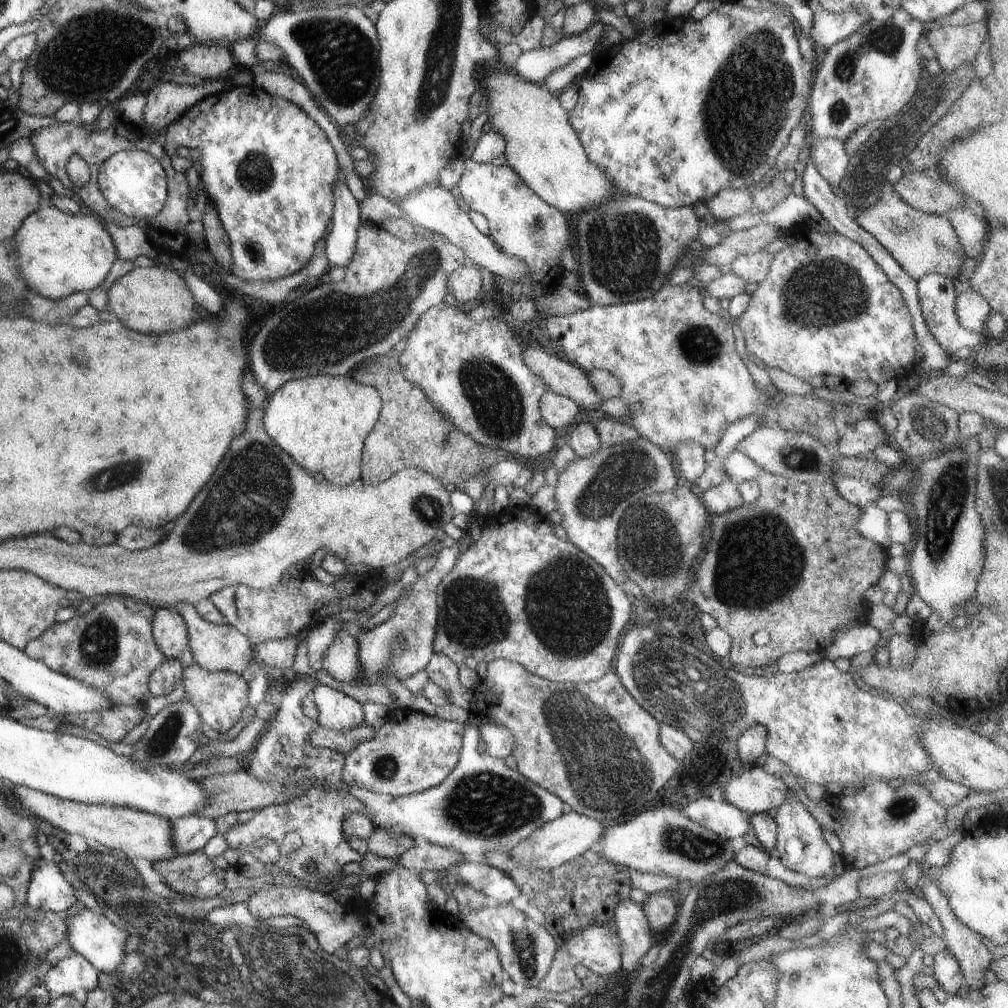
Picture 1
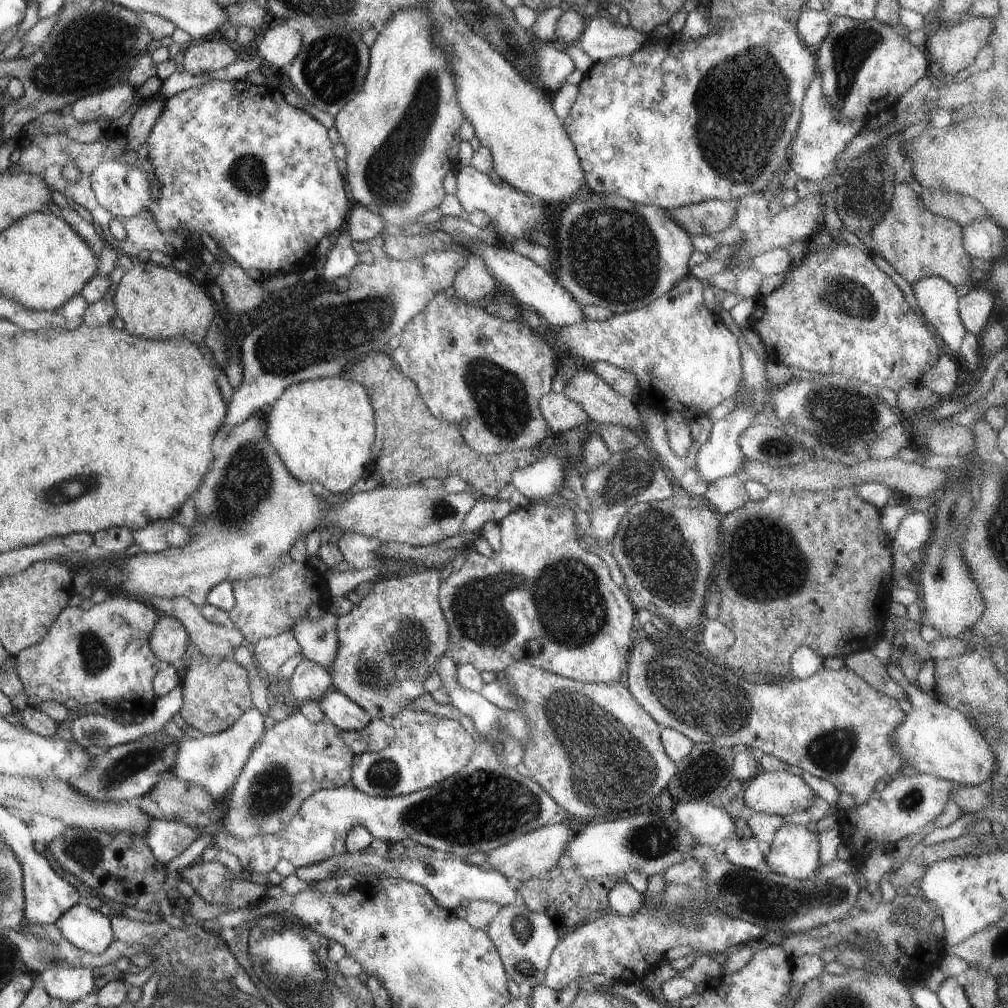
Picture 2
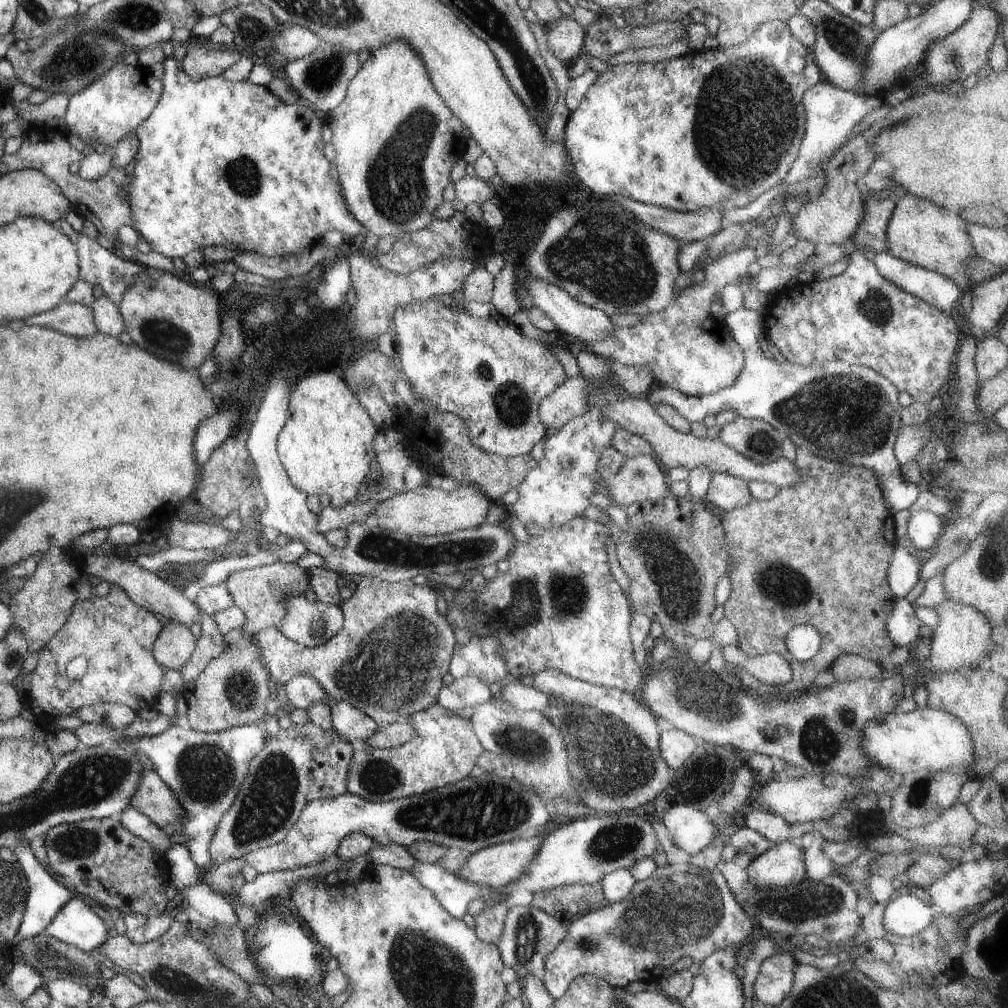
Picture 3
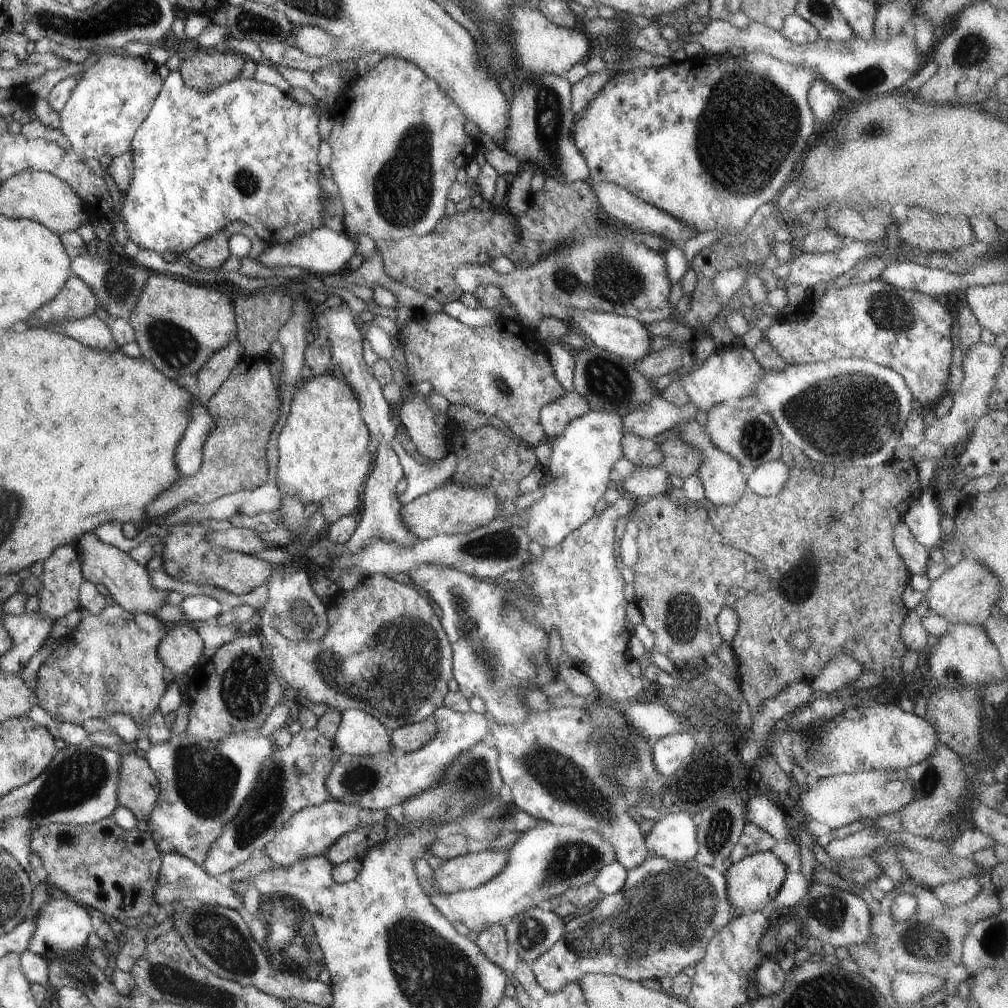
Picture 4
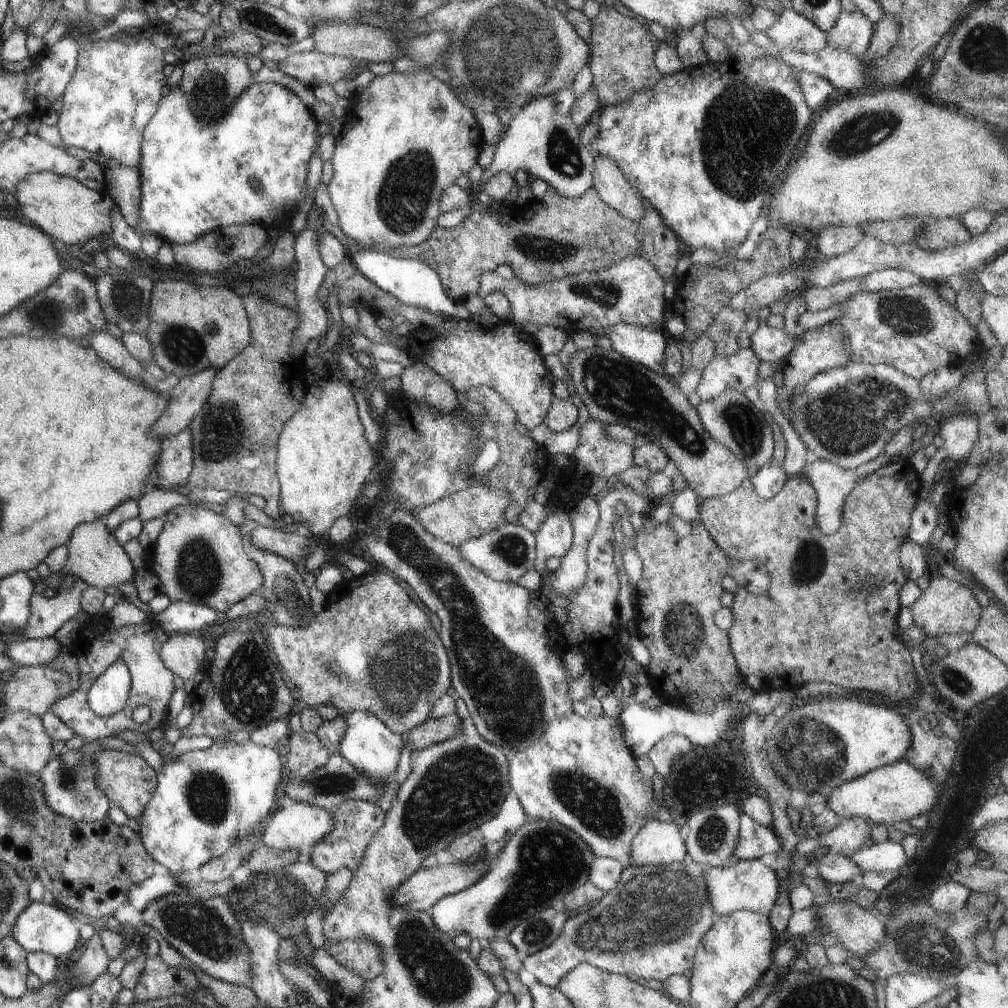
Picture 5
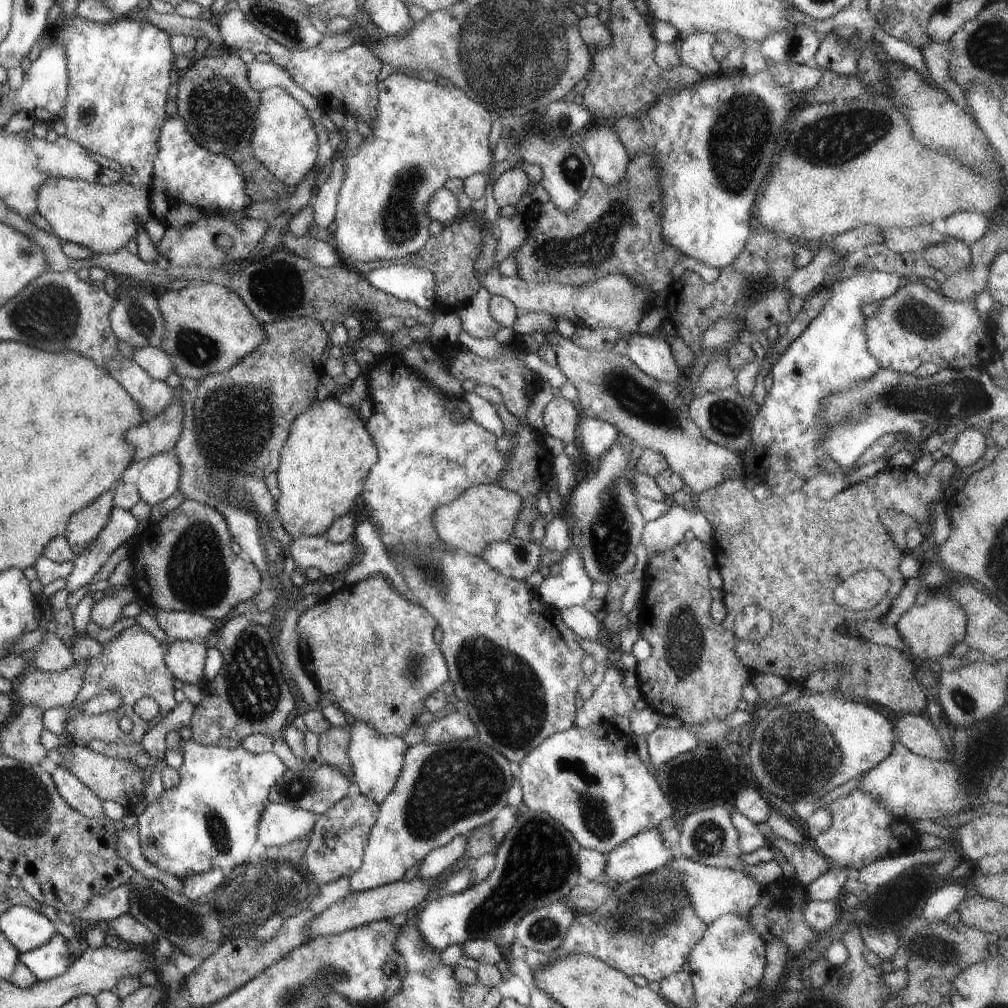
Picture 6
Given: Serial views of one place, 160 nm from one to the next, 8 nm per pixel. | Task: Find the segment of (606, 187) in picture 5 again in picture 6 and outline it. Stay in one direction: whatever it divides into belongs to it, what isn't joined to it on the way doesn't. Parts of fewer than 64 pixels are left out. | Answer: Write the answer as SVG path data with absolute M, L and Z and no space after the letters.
M593 126L583 133L585 138L580 146L590 161L593 177L605 186L619 184L630 158L621 148L617 136L613 136L613 132L603 126Z

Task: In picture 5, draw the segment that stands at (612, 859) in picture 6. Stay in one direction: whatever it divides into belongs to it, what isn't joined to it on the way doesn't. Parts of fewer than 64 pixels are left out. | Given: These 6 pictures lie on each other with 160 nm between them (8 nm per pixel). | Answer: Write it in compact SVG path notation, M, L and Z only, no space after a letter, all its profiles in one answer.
M651 819L631 840L630 864L660 866L680 862L686 857L683 833L672 822Z

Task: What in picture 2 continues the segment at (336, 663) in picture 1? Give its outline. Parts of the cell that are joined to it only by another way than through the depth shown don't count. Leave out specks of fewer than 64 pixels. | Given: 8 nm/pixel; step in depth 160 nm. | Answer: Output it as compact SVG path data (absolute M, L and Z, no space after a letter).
M324 611L318 619L299 617L290 628L299 646L299 654L327 670L338 645L336 618L333 613Z

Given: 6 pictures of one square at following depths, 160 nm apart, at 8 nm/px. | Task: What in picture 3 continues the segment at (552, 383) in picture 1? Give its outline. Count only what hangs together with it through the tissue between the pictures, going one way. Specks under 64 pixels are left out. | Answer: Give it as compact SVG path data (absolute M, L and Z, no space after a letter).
M612 385L595 387L592 392L589 392L589 396L587 396L587 404L591 408L597 408L607 420L611 420L611 422L617 424L617 427L620 427L622 430L636 436L641 436L649 444L655 456L659 458L658 463L665 470L669 471L670 468L682 466L685 470L689 471L691 468L695 468L695 466L701 464L701 466L709 468L709 472L711 473L729 474L747 483L755 480L767 482L767 484L777 486L777 490L787 488L787 486L793 486L797 482L797 478L799 478L797 466L790 460L787 460L787 458L780 457L774 462L757 464L757 462L749 460L741 452L737 452L737 450L722 444L717 439L707 440L695 438L690 433L683 434L677 432L665 423L665 420L657 414L653 409L653 404L647 399L642 400L639 397L627 395L617 398L618 392Z

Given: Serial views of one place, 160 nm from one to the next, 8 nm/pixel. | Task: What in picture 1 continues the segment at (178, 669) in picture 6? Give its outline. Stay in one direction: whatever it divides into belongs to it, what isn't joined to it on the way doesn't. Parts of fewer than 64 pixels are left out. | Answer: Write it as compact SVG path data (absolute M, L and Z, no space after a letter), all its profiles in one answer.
M171 607L156 608L151 621L152 641L166 659L178 659L188 646L188 634L179 612Z

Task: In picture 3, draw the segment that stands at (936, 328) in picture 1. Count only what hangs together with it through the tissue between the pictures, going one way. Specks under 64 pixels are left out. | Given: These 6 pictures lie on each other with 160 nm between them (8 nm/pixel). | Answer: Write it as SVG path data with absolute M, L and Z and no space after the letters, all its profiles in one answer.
M875 252L871 260L882 278L945 314L949 315L956 301L963 296L962 288L937 272L911 266L885 252Z

